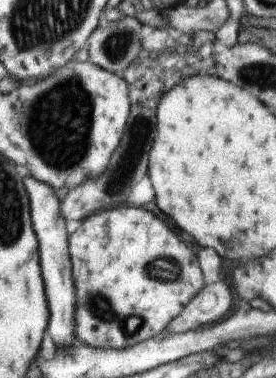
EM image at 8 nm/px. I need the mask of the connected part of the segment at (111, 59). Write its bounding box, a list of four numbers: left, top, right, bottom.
[87,16,141,77]

